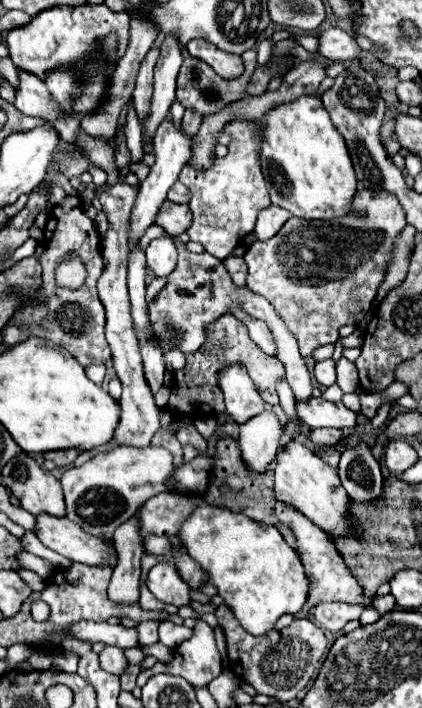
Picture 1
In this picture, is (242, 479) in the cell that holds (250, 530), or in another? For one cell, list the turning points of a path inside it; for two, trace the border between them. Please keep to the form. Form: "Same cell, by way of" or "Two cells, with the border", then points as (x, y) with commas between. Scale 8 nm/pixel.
Two cells, with the border (204, 500), (214, 507), (240, 512), (265, 526), (276, 527), (276, 529), (280, 530), (282, 537), (289, 543), (289, 546), (294, 551), (297, 551)

